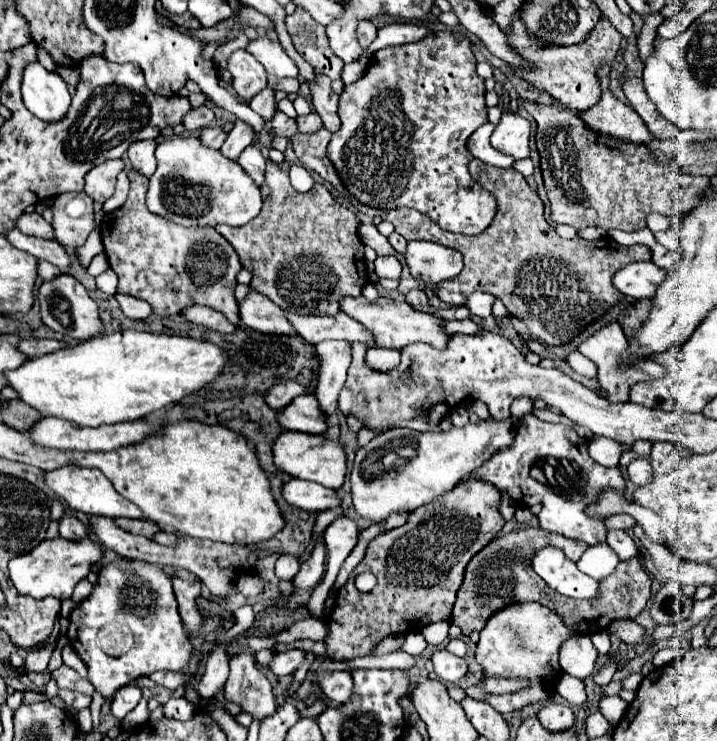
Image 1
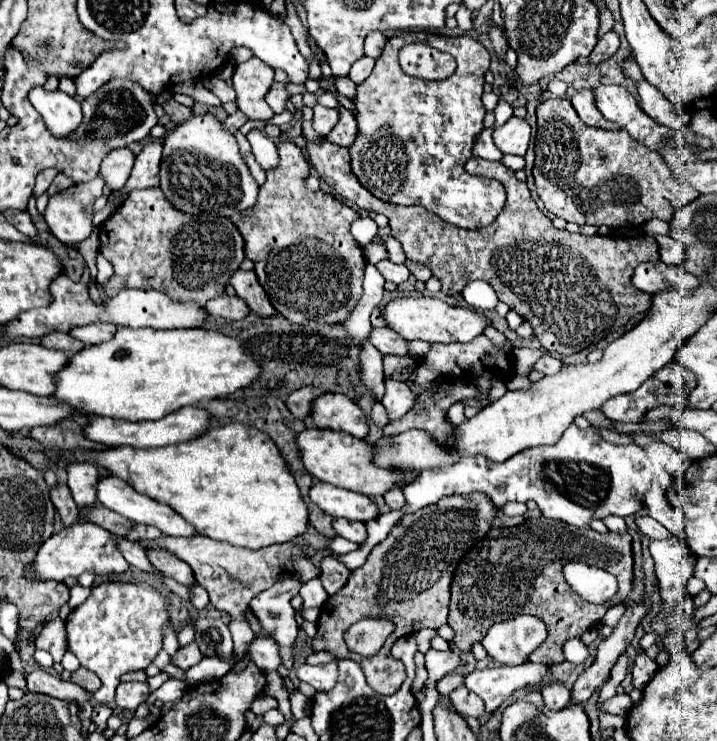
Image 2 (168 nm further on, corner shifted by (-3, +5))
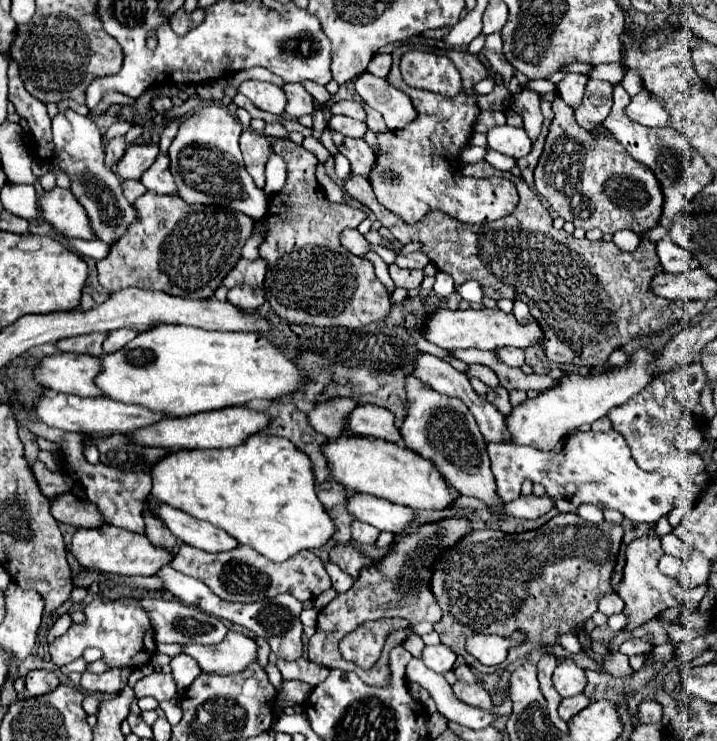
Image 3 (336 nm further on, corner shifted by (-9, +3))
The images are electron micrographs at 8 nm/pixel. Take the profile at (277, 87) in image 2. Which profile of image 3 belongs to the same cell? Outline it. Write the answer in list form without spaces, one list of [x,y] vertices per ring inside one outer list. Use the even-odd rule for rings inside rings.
[[[291,83],[291,85],[285,85],[283,89],[287,95],[287,109],[285,109],[287,115],[291,115],[293,119],[299,119],[301,115],[313,113],[313,97],[305,91],[301,83]]]

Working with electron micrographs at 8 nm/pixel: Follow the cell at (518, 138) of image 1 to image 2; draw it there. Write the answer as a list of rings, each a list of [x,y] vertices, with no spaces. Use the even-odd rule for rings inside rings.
[[[513,115],[503,127],[493,131],[493,141],[503,153],[525,155],[529,147],[529,123]]]

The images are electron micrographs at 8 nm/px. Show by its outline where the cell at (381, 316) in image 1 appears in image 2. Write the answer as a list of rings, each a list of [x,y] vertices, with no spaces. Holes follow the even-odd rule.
[[[399,297],[399,299],[393,299],[385,305],[381,317],[385,319],[387,327],[397,331],[405,341],[421,339],[421,341],[429,341],[429,343],[433,343],[433,341],[467,343],[473,337],[481,335],[483,329],[489,325],[489,321],[485,317],[481,317],[479,313],[475,313],[473,309],[453,307],[453,305],[447,305],[435,297]]]

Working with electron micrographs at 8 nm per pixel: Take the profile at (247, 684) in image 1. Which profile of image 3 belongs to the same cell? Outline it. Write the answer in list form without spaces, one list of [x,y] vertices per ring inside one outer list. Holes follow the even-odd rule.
[[[183,543],[179,545],[175,559],[171,561],[171,567],[183,575],[203,581],[217,597],[237,603],[253,603],[273,597],[277,593],[275,589],[283,589],[283,593],[291,593],[301,603],[305,603],[313,601],[315,597],[329,589],[325,565],[313,551],[301,551],[283,563],[273,563],[271,559],[263,557],[249,545],[239,545],[237,549],[227,553],[205,553],[201,549],[193,549],[191,545]]]

